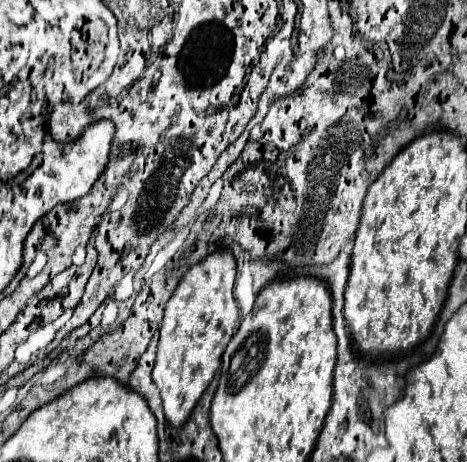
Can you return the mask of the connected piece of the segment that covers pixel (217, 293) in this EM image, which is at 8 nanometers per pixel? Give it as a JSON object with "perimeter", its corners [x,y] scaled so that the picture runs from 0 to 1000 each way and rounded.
{"perimeter":[[[471,537],[394,593],[355,658],[325,823],[347,853],[355,909],[373,926],[390,922],[411,896],[420,870],[471,797],[475,766],[501,727],[510,697],[510,662],[497,636],[501,606],[505,563],[488,537]]]}

